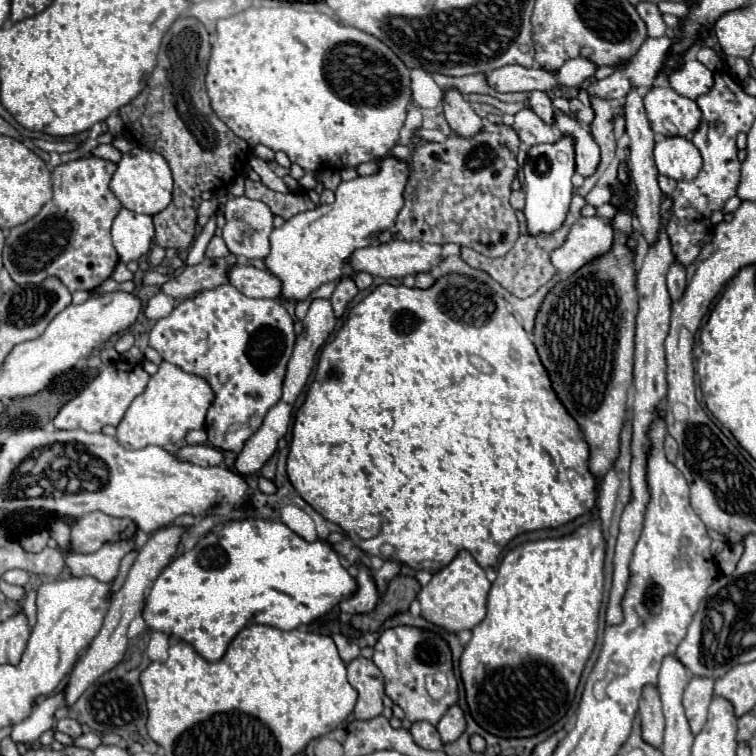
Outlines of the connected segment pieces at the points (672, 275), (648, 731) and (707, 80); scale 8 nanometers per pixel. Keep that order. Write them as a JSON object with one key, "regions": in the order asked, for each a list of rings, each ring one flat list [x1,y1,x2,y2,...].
{"regions":[[[674,262,668,270,668,276,666,276,666,284,668,284,668,292,670,292,670,298,676,300,682,296,684,292,684,286,686,286,686,270,684,266,680,266,678,262]],[[644,686,642,698,640,698,640,718,642,718,642,738,660,748,662,736,664,736,664,716,662,716,662,704,656,686]],[[686,58,676,70,668,74,668,82,678,94,696,100,712,88,714,72,710,72,696,58]]]}

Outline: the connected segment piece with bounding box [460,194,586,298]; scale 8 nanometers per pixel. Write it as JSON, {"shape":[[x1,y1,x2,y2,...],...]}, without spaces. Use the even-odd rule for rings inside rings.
{"shape":[[574,194,574,196,572,196,570,210,568,210,568,216,566,216,562,228,558,228,558,230,552,232,550,236,520,236,518,242,514,244,514,248,512,248,504,258,502,258,502,256,500,256,500,258,488,258,488,256,480,254,480,252,476,252,476,250,472,250,472,248,466,248,466,246,462,248,460,256,462,256,462,260,464,260,468,266,480,268,480,270,488,272,500,286,504,286,508,292,512,292,512,294,518,296,518,298,532,296,538,288,544,288,544,284,548,286,549,292,550,288,559,281,556,277,556,268,550,264,550,252,552,252,554,248,558,248,558,246,566,240,566,234,568,234,570,226,580,218,580,208,582,208,584,204,586,204,584,198,582,198,580,194]]}

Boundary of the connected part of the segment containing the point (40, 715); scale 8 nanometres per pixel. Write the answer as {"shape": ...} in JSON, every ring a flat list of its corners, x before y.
{"shape":[[64,692,40,700,38,706,32,710,32,714,24,722,12,726,12,740,16,744,18,742,20,744,32,744,32,742,36,742,46,730,52,728,52,724,54,724,54,712,56,712,56,708,60,704,64,704]]}

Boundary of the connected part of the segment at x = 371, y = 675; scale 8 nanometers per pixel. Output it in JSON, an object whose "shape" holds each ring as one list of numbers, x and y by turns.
{"shape":[[358,656,348,664,348,682,358,690,358,702,354,716,358,720,370,720,382,714,384,680,376,664,368,658]]}

